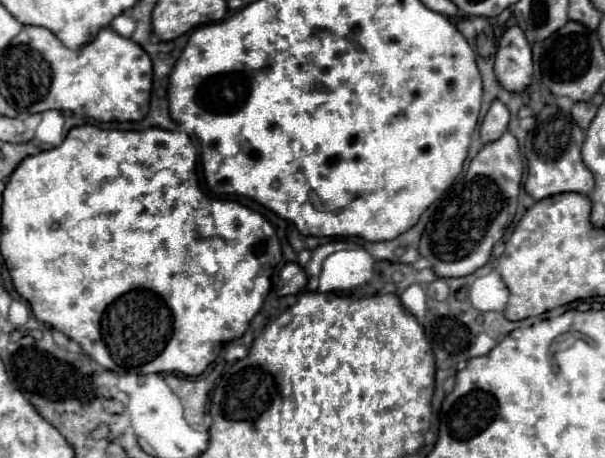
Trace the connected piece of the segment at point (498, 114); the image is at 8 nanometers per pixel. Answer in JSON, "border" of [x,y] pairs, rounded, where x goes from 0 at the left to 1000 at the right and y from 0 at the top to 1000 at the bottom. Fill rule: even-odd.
{"border":[[[820,216],[813,225],[813,234],[807,238],[807,247],[797,264],[797,277],[793,277],[797,312],[813,312],[813,308],[826,303],[840,282],[840,260],[843,260],[843,247],[840,247],[836,229]]]}

